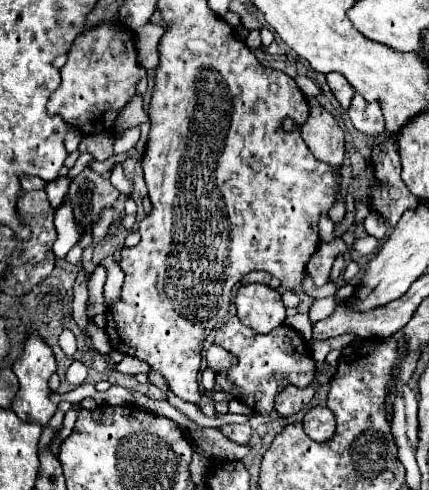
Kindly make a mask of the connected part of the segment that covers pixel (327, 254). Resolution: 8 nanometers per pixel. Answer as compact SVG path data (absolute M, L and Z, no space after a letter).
M335 238L331 244L321 244L317 248L317 254L313 254L313 258L309 260L309 266L307 266L307 274L311 276L311 280L315 282L317 288L329 280L335 256L345 254L345 252L347 252L347 244L341 238Z

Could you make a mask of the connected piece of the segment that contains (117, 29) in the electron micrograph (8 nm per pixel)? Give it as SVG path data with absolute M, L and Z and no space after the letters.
M103 22L73 42L69 60L61 68L61 84L49 98L49 112L59 114L81 134L113 130L119 110L135 96L135 86L145 76L147 70L137 60L135 34L115 22Z

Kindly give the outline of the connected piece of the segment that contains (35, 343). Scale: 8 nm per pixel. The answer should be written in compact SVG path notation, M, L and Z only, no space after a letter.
M29 338L29 342L25 344L25 352L23 358L19 358L13 364L13 372L19 378L19 394L16 394L12 402L12 410L24 422L39 422L41 428L45 430L49 426L49 420L53 418L57 406L51 402L51 388L49 388L49 378L51 374L55 374L57 366L55 366L55 358L51 348L41 342L41 338Z

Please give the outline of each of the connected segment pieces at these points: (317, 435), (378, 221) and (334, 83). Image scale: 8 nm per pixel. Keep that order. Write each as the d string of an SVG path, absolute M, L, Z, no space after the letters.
M327 406L311 408L303 418L303 430L309 438L325 442L335 434L335 416Z
M371 212L371 214L363 220L363 224L365 224L367 234L371 234L371 236L375 236L375 238L379 238L379 240L383 240L383 238L387 236L387 224L385 224L385 220L383 220L377 212Z
M329 72L327 74L327 84L329 84L333 96L339 100L339 104L347 110L349 104L351 104L351 98L353 98L353 88L349 86L349 82L341 74Z

